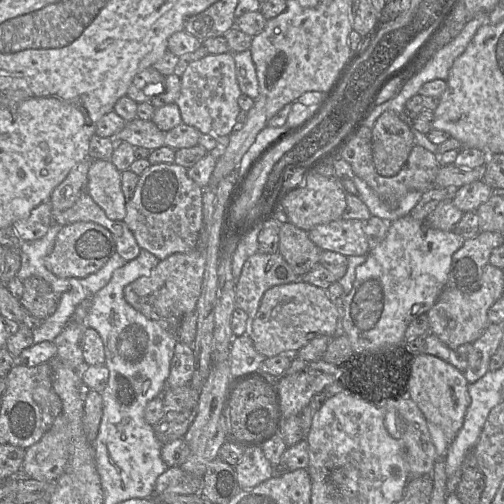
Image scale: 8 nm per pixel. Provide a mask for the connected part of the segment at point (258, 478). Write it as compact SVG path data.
M262 447L244 449L239 463L234 467L241 490L251 490L272 477L273 465L265 457Z

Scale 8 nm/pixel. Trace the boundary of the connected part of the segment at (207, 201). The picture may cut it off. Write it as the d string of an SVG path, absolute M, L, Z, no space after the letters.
M215 188L203 189L203 226L197 247L188 253L176 253L161 260L152 271L124 288L125 300L145 317L157 322L163 329L176 335L182 318L196 310L201 294L207 258L208 233L213 222Z

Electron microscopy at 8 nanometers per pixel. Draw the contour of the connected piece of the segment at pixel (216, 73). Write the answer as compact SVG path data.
M233 53L208 54L182 66L179 76L181 90L175 104L179 107L182 122L202 134L226 140L240 124L238 98L242 92L237 82Z

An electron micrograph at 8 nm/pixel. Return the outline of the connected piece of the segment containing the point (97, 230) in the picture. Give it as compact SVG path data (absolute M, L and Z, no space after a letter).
M75 222L58 232L51 253L45 258L46 268L59 278L84 278L98 271L116 252L112 233L94 222Z

